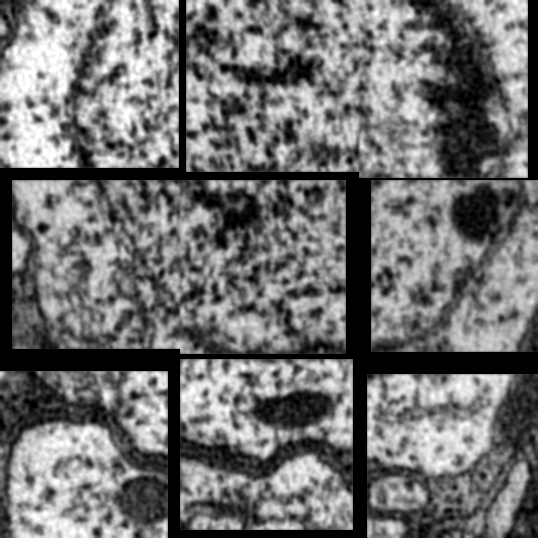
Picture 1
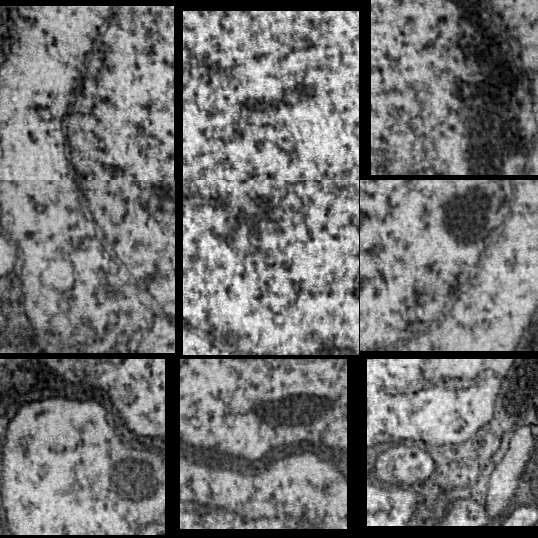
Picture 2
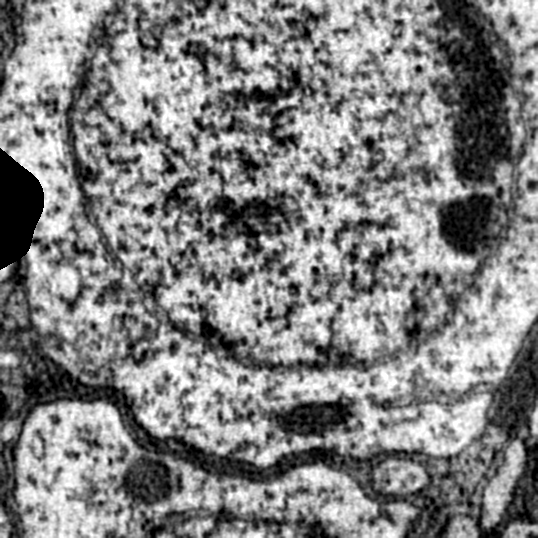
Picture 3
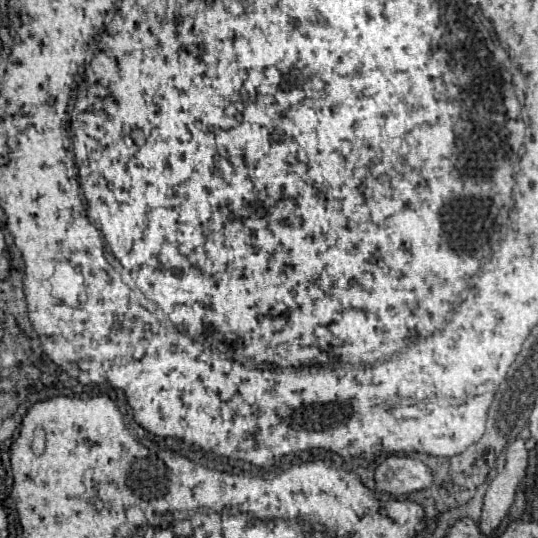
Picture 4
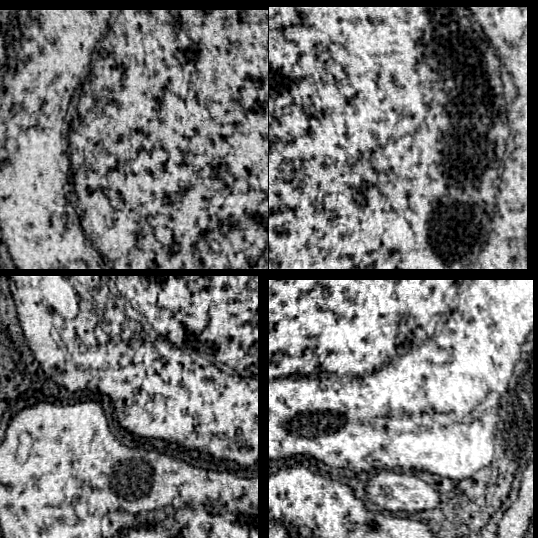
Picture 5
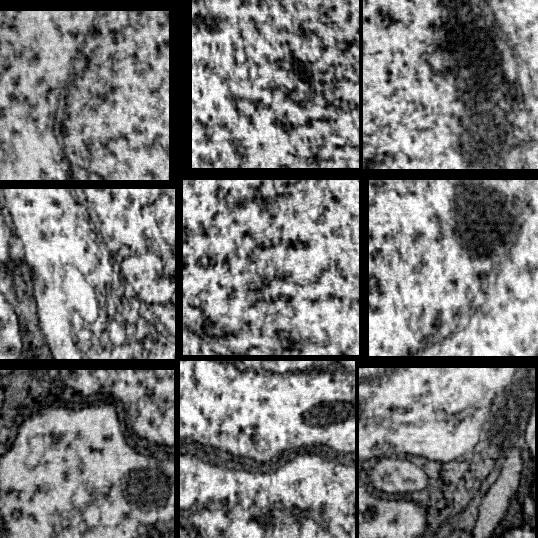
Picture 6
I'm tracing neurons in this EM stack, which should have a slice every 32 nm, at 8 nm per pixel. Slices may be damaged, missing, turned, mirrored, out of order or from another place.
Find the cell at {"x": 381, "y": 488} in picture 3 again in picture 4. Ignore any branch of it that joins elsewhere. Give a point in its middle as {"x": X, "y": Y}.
{"x": 399, "y": 475}

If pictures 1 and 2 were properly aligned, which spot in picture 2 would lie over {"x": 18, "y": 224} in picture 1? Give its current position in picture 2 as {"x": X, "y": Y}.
{"x": 4, "y": 230}

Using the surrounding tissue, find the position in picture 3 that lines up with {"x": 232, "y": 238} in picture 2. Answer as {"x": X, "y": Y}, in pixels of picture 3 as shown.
{"x": 229, "y": 242}

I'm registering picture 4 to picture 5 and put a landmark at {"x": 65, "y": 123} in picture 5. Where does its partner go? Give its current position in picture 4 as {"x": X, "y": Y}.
{"x": 63, "y": 121}

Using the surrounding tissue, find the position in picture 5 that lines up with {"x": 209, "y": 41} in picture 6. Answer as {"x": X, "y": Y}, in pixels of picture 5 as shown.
{"x": 189, "y": 71}

